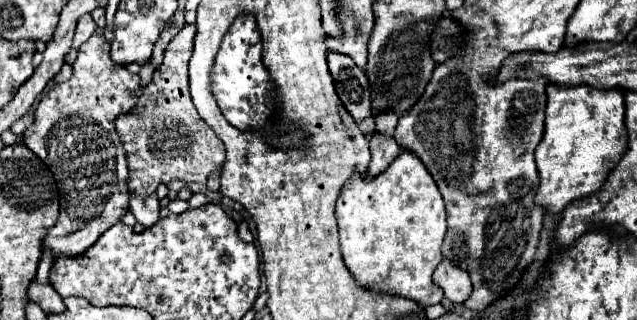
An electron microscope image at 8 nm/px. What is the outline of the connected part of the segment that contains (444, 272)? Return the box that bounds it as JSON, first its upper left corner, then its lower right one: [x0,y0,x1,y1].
[433,258,471,304]

